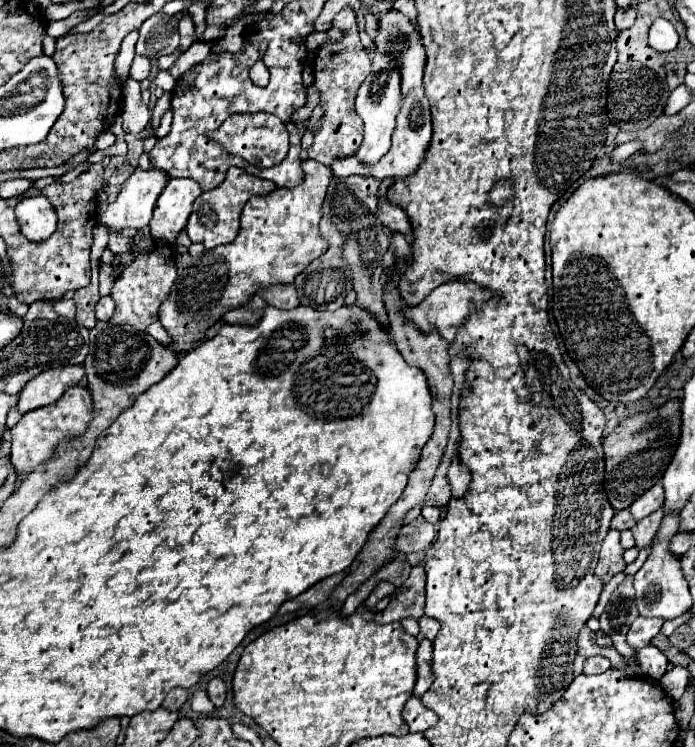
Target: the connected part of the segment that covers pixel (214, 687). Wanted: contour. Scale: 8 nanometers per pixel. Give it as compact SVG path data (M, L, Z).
M212 679L208 683L208 697L210 701L216 705L216 707L222 707L224 705L224 699L226 699L226 687L224 687L224 681L222 679Z

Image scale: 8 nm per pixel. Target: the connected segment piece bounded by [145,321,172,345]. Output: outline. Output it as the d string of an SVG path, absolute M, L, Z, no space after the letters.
M159 321L148 326L145 332L164 345L170 345L170 343L172 343L168 333L166 333L166 330L162 327Z

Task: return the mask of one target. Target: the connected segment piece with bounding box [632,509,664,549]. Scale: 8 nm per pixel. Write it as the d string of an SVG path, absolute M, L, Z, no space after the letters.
M658 509L654 511L652 515L648 515L646 519L640 519L634 527L632 527L632 533L634 533L634 539L636 539L636 547L638 549L644 549L652 543L652 539L656 537L658 527L660 527L660 521L662 521L662 515L664 511Z

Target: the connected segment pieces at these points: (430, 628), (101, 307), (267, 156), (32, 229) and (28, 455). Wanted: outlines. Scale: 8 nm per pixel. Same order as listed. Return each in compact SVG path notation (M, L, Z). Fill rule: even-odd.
M420 617L420 633L426 637L426 639L430 639L430 641L434 641L436 639L436 635L438 635L438 631L440 631L440 623L436 621L436 619L430 619L430 617Z
M102 297L96 305L96 317L100 321L108 321L112 317L112 313L114 313L114 299L112 297Z
M268 113L232 115L222 123L222 127L216 133L212 133L212 139L218 141L232 155L240 155L244 161L248 161L248 163L252 163L256 167L278 165L288 153L286 125L276 115L268 115Z
M42 195L22 199L16 207L16 219L20 223L24 237L36 243L48 239L54 233L58 223L54 207Z
M76 385L70 387L62 399L58 399L54 405L48 407L40 407L34 409L26 415L22 415L22 419L18 421L18 425L10 431L12 433L12 463L16 467L16 473L30 473L32 469L36 469L40 463L48 461L48 457L52 457L56 445L68 437L78 437L82 435L82 431L88 427L90 419L92 419L92 397L88 393L86 387Z

